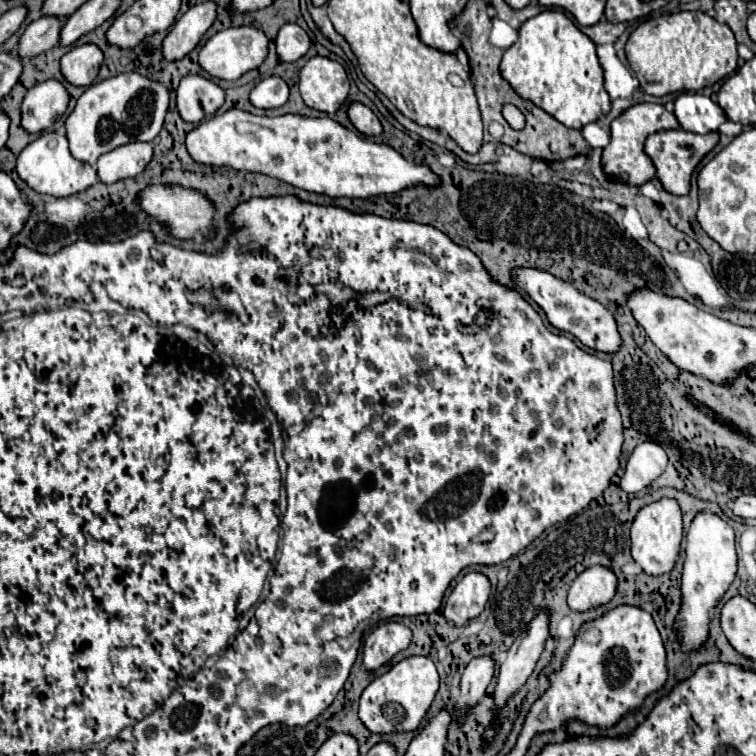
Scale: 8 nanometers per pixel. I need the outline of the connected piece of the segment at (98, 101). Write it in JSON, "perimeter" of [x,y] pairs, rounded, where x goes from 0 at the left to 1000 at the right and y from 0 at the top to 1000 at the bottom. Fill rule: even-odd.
{"perimeter":[[[161,97],[119,112],[85,160],[95,208],[124,218],[132,205],[159,192],[175,187],[201,187],[214,171],[222,136],[222,118],[209,107],[188,102],[185,97]]]}

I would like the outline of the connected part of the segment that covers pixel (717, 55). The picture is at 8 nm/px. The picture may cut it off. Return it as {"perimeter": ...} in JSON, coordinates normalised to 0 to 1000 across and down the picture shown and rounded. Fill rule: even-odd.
{"perimeter":[[[899,15],[852,28],[831,49],[828,75],[849,120],[868,128],[894,120],[926,120],[963,102],[976,83],[974,52],[966,36],[929,15]]]}

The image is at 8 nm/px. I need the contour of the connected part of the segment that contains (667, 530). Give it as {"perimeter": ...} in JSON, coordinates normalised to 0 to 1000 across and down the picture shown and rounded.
{"perimeter":[[[876,657],[865,665],[847,671],[836,689],[833,713],[836,713],[836,737],[857,761],[884,758],[894,745],[902,716],[902,676],[897,663]]]}

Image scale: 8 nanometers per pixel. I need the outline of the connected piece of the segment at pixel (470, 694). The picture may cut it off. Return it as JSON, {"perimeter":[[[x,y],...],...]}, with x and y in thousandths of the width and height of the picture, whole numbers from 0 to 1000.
{"perimeter":[[[638,866],[638,869],[627,869],[608,901],[608,925],[603,927],[603,938],[606,938],[606,954],[611,956],[616,938],[624,935],[627,930],[632,930],[640,917],[643,909],[648,903],[648,898],[653,896],[653,869],[651,866]]]}

